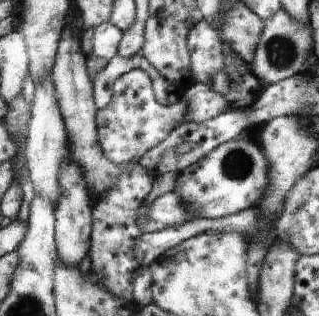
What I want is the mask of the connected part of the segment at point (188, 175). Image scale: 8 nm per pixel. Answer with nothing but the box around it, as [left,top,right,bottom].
[175,138,267,218]

